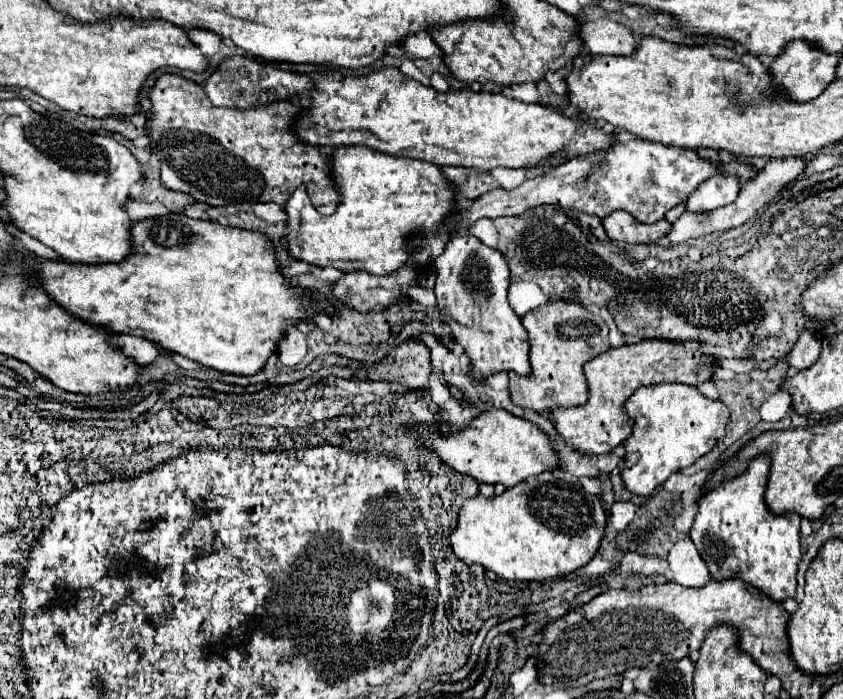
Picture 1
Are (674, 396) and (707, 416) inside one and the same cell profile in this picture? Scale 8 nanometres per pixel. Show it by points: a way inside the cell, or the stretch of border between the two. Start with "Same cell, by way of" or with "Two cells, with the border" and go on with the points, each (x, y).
Same cell, by way of (688, 403)

